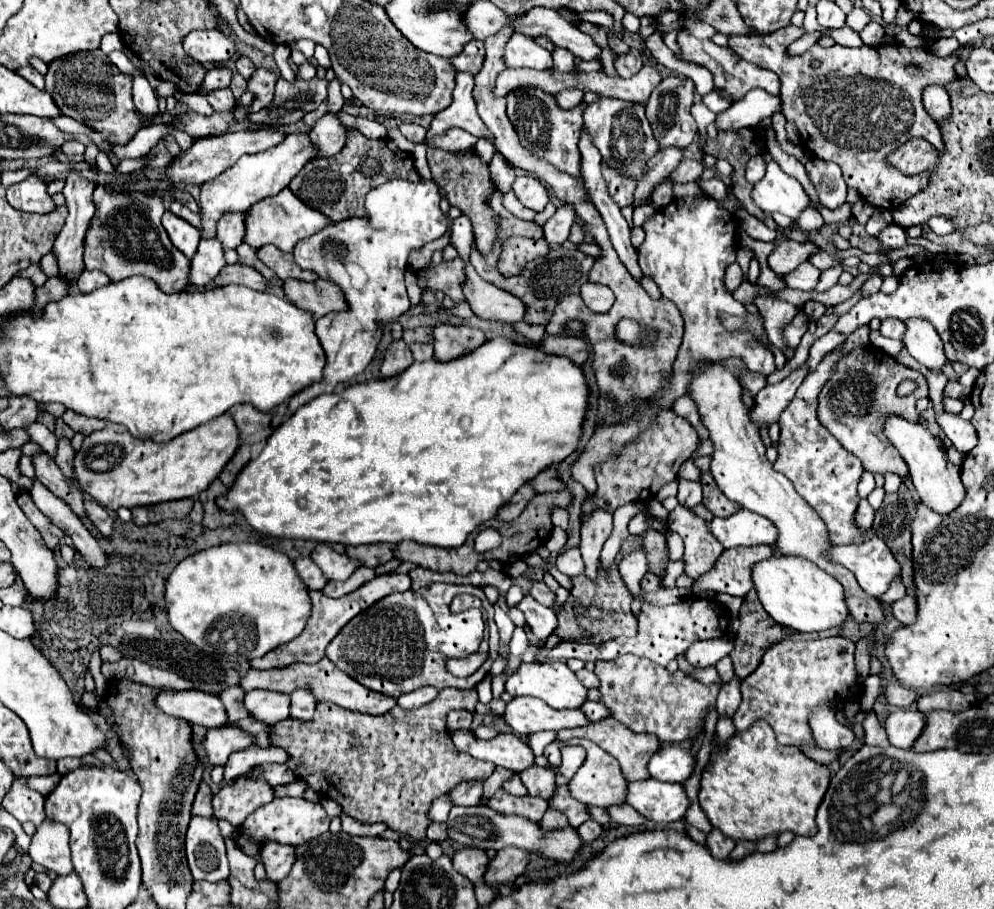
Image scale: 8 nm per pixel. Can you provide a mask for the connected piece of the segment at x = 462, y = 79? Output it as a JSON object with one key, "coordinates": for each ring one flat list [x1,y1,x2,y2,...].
{"coordinates":[[459,71,457,73,457,85,453,91,453,103,445,111,435,115,431,129,427,131,427,139,431,139,431,135,441,135,443,131,447,131,451,127,461,127,461,129,469,131,471,135,485,137,489,143,493,143,491,131,485,127,485,123,477,115,475,101,471,95,473,87,475,87,473,75,467,71]]}

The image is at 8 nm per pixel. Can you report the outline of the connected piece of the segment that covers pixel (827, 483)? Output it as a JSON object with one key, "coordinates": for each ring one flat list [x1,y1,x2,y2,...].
{"coordinates":[[869,325,861,327,859,331,853,331,841,349,831,351,821,359,817,369,807,375,807,379,801,383,799,391,793,397,793,403,781,413,779,425,781,425,781,437,779,437,779,457,773,463,773,469,783,473,793,485,795,491,815,509,815,513,823,519,827,525,829,541,835,545,849,545,849,543,861,543,861,539,867,539,867,535,875,535,873,531,861,533,855,527,855,511,857,511,857,485,863,475,863,465,855,455,845,451,841,443,821,425,817,419,817,397,823,389,823,385,833,377,833,369,839,363,839,359,859,347,869,345]]}

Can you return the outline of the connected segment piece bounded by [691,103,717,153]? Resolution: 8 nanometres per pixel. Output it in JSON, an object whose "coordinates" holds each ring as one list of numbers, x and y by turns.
{"coordinates":[[695,103,691,113,693,113,693,117,695,117,697,125,699,125,699,149,703,153,703,145,705,144,705,139,708,137,707,133,705,133,705,129,707,129,707,125,709,125,709,123,713,123,713,121,715,121,715,117,717,117,717,115,715,115,713,111,709,111,703,103]]}

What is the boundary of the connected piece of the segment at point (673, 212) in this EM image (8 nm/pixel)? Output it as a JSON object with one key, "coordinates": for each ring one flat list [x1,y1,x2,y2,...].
{"coordinates":[[681,197,681,199,673,199,663,209,657,209,643,223,643,231,645,231,645,241,637,249,643,275,651,277,657,283,657,287,661,287,661,294,675,303,684,319,683,345,679,347,679,355,675,359,673,381,667,383,665,395,661,399,655,399,655,403,659,407,671,407,675,403,675,399,685,395,687,383,691,379,691,371,695,367,707,363,707,361,721,361,721,359,737,355,737,357,743,359,743,363,749,371,755,371,755,373,761,373,761,375,771,375,775,371,773,353,759,343,753,343,749,333,727,333,727,331,723,331,723,325,719,321,721,311,733,313,733,315,747,315,743,303,735,301,731,297,731,293,725,291,725,285,723,285,725,269,731,263,735,263,735,255,737,255,737,221,735,221,735,217,729,211,721,209,715,199]]}

